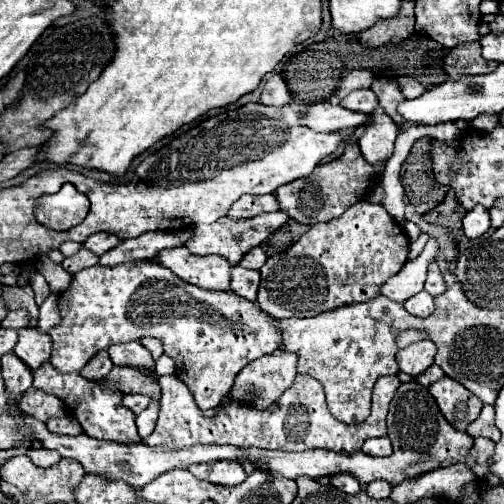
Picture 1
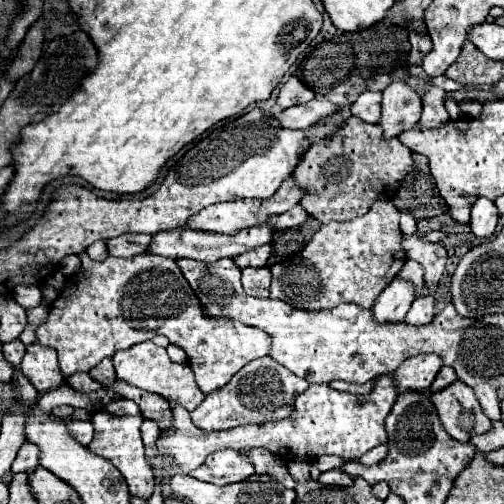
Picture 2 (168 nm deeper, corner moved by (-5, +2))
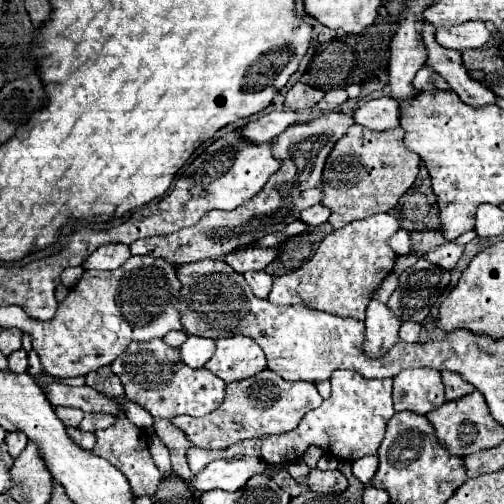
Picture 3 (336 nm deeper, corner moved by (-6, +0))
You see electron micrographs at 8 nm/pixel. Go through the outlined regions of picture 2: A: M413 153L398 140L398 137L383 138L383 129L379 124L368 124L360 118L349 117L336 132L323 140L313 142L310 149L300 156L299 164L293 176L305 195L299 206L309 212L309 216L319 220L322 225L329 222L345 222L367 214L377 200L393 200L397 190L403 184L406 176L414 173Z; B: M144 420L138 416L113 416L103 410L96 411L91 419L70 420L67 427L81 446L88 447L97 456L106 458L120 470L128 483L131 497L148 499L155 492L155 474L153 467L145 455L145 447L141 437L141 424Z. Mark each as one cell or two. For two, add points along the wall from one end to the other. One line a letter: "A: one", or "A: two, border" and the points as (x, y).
A: one
B: two, border (91, 419), (93, 433), (88, 446)

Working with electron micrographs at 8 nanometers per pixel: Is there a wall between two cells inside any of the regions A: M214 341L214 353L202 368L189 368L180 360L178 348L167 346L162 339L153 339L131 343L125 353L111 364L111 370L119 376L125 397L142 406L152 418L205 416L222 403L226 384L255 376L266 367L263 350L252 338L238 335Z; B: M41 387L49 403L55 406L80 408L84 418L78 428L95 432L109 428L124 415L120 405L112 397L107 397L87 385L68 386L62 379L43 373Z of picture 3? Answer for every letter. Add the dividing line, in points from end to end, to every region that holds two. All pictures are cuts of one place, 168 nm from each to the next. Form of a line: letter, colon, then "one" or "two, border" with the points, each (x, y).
A: two, border (204, 366), (215, 375), (226, 383)
B: two, border (84, 413), (86, 411), (105, 411), (115, 412), (120, 416)

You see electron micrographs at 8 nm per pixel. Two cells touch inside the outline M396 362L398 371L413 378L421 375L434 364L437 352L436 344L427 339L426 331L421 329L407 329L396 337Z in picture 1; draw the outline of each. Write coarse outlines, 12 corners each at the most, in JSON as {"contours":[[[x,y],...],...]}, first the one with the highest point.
{"contours":[[[407,329],[396,337],[402,349],[426,338],[426,331]],[[427,338],[398,349],[398,371],[415,378],[434,364]]]}

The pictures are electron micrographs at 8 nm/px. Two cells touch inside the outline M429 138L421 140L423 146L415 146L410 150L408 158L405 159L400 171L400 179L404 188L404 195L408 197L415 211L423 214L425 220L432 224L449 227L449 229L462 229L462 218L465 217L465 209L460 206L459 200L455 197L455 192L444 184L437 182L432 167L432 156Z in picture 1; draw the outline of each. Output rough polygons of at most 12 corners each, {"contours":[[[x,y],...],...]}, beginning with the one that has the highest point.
{"contours":[[[429,138],[410,150],[400,171],[404,195],[425,215],[448,187],[437,182]],[[449,188],[444,200],[424,218],[432,224],[462,229],[465,209]]]}

